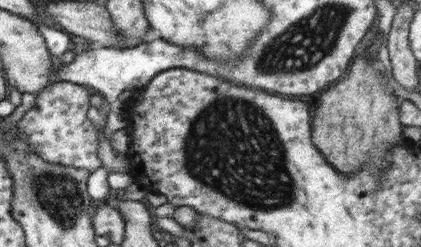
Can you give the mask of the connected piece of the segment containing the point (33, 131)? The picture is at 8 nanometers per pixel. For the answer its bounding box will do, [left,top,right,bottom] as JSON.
[17,80,99,173]

